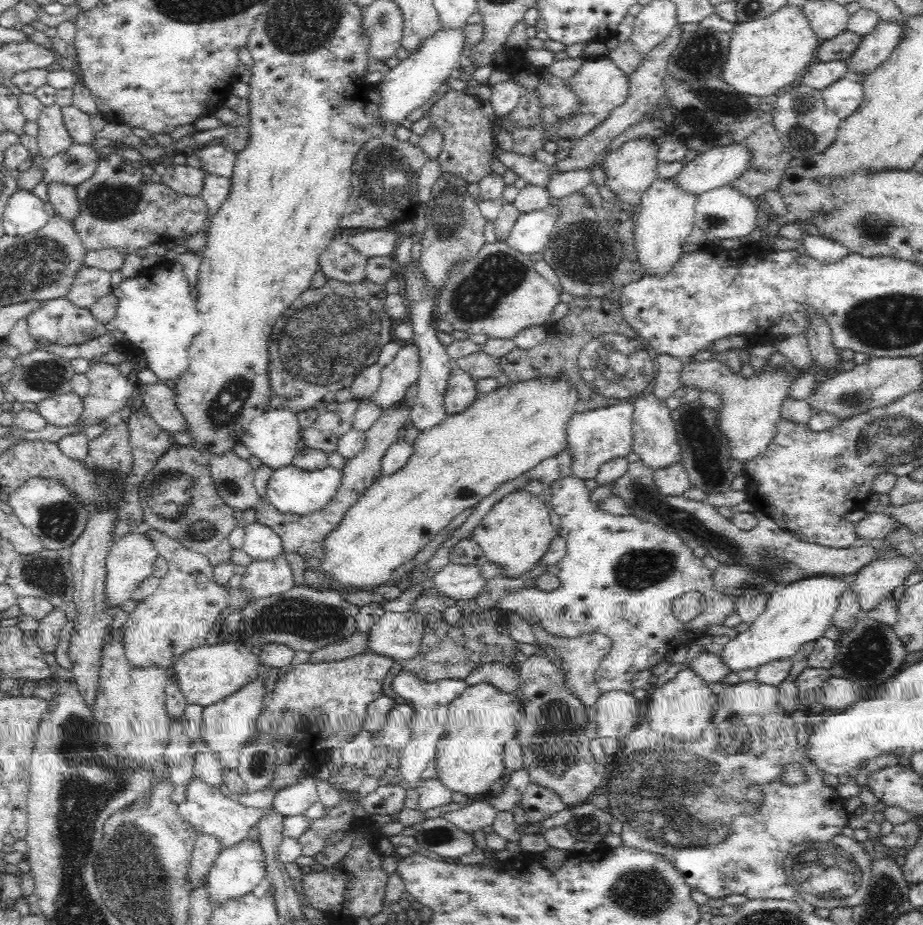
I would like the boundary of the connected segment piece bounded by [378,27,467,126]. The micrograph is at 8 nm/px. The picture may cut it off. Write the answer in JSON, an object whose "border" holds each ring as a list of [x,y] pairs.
{"border":[[[441,27],[433,35],[425,38],[406,59],[394,61],[378,84],[378,89],[382,93],[382,104],[379,107],[383,118],[397,122],[397,125],[401,126],[408,112],[422,106],[440,88],[442,82],[449,79],[450,72],[459,65],[463,54],[467,53],[464,48],[464,27]]]}

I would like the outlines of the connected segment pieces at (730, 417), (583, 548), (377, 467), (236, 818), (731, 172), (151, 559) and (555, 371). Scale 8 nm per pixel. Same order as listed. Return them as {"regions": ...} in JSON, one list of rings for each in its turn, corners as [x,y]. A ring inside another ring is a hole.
{"regions":[[[[691,357],[684,359],[680,385],[699,386],[701,390],[708,389],[722,397],[722,406],[718,408],[718,426],[724,434],[729,449],[729,458],[746,465],[754,460],[773,439],[776,432],[776,422],[780,422],[780,403],[788,396],[788,386],[794,380],[785,370],[778,371],[766,367],[756,371],[749,379],[735,375],[727,365],[709,360],[705,363],[690,365]]],[[[576,476],[549,482],[545,489],[550,494],[554,514],[560,518],[560,536],[567,550],[560,562],[548,567],[547,574],[558,577],[560,586],[550,592],[534,587],[518,591],[505,597],[498,607],[504,612],[518,612],[527,622],[534,618],[539,626],[559,638],[576,638],[592,632],[608,636],[612,642],[611,650],[594,676],[600,695],[613,691],[632,693],[634,674],[666,661],[665,656],[671,649],[681,651],[688,647],[691,641],[707,634],[711,626],[725,626],[726,619],[737,612],[737,604],[732,598],[713,591],[711,571],[696,556],[694,546],[684,542],[678,533],[662,530],[632,515],[615,516],[598,510],[586,500],[584,479]],[[686,592],[702,594],[706,610],[690,623],[678,623],[672,614],[672,602]]],[[[399,401],[399,403],[401,407],[397,411],[394,411],[393,408],[384,410],[380,420],[365,432],[364,448],[358,456],[345,461],[341,470],[340,486],[324,508],[315,510],[310,514],[295,515],[280,512],[266,498],[260,498],[253,504],[255,517],[260,523],[269,526],[280,535],[285,552],[300,554],[306,562],[324,562],[324,556],[326,556],[324,542],[326,542],[328,534],[338,528],[338,524],[344,520],[344,516],[350,510],[350,506],[360,500],[360,495],[364,494],[368,488],[372,488],[380,480],[382,477],[382,458],[388,452],[388,448],[401,437],[400,430],[410,421],[408,407],[404,405],[403,401]]],[[[193,778],[193,781],[187,784],[185,799],[179,804],[178,811],[184,817],[184,821],[188,821],[194,827],[196,833],[210,833],[218,837],[222,843],[222,848],[224,848],[248,837],[252,827],[257,827],[257,824],[267,813],[276,810],[274,807],[261,809],[242,805],[232,796],[224,795],[217,786],[210,786],[199,778]]],[[[743,143],[711,147],[690,161],[674,180],[679,188],[698,197],[704,192],[732,185],[744,177],[753,160],[752,149]]],[[[142,530],[132,534],[126,534],[124,538],[116,540],[109,549],[105,558],[107,575],[105,578],[106,601],[111,606],[123,605],[131,598],[131,594],[138,588],[141,582],[153,574],[153,566],[159,552],[156,545]]],[[[581,296],[573,297],[567,305],[568,312],[566,316],[548,326],[548,336],[543,344],[536,345],[530,350],[520,350],[520,348],[516,347],[508,356],[504,356],[504,358],[498,360],[500,368],[508,375],[509,380],[520,382],[524,379],[534,378],[536,375],[540,375],[540,377],[555,377],[556,375],[568,377],[572,385],[578,389],[578,393],[580,393],[580,400],[576,404],[576,414],[584,412],[584,410],[603,408],[619,402],[630,402],[629,398],[622,398],[622,394],[620,396],[600,396],[596,390],[592,389],[584,381],[584,378],[580,374],[580,350],[590,340],[596,340],[596,338],[602,338],[602,336],[624,336],[624,338],[640,342],[646,348],[650,353],[650,370],[654,370],[654,380],[648,380],[648,386],[644,388],[644,392],[640,392],[638,396],[634,396],[634,399],[652,391],[655,385],[655,374],[657,373],[657,354],[653,351],[649,342],[645,341],[624,320],[619,303],[606,298],[600,299],[593,296]]]]}

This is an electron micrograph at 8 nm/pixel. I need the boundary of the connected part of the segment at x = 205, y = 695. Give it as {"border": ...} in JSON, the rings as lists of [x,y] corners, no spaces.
{"border":[[[240,642],[205,645],[186,652],[171,668],[176,676],[176,685],[186,697],[187,704],[201,704],[204,707],[236,693],[244,684],[259,677],[259,656],[257,652]]]}

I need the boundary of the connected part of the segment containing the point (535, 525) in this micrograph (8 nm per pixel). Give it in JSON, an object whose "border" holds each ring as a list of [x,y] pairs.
{"border":[[[522,488],[515,489],[498,500],[472,532],[472,539],[479,544],[488,560],[502,564],[507,574],[512,576],[534,568],[557,536],[546,502],[539,495]]]}

